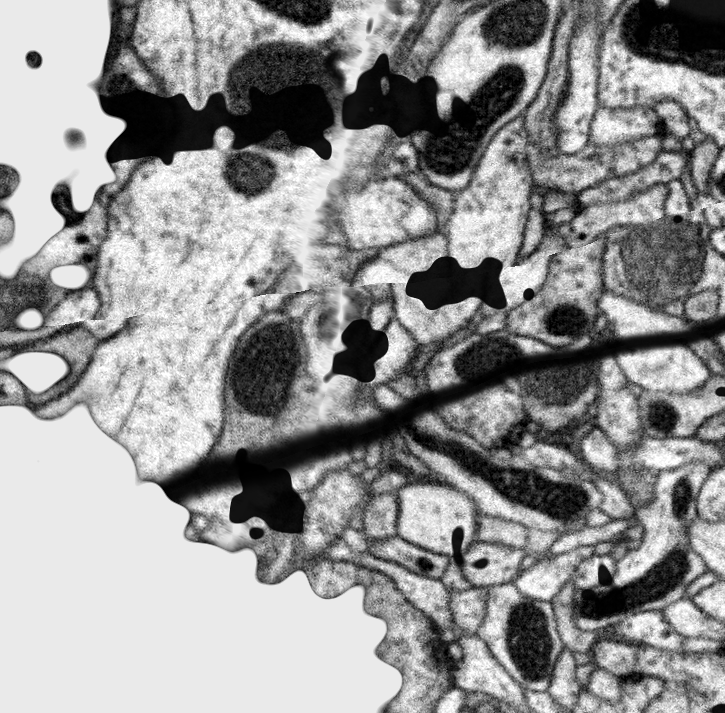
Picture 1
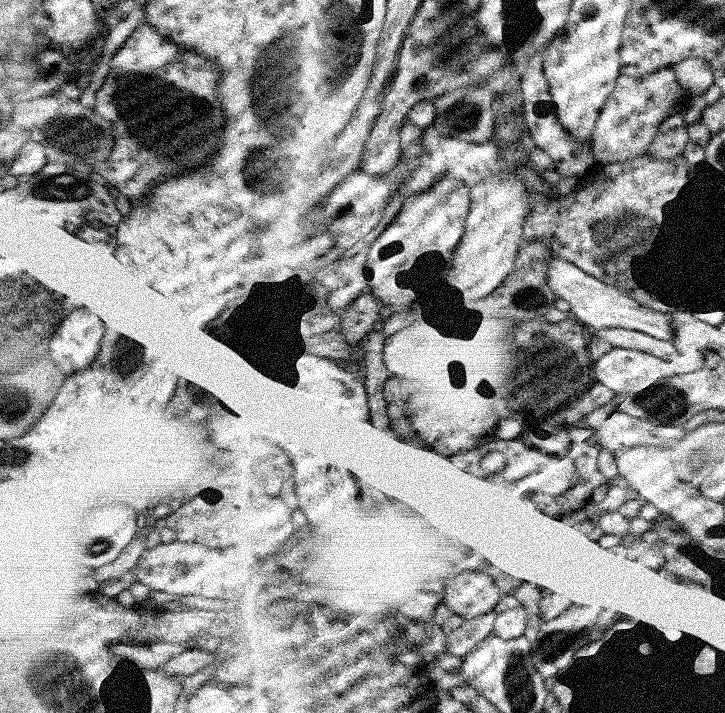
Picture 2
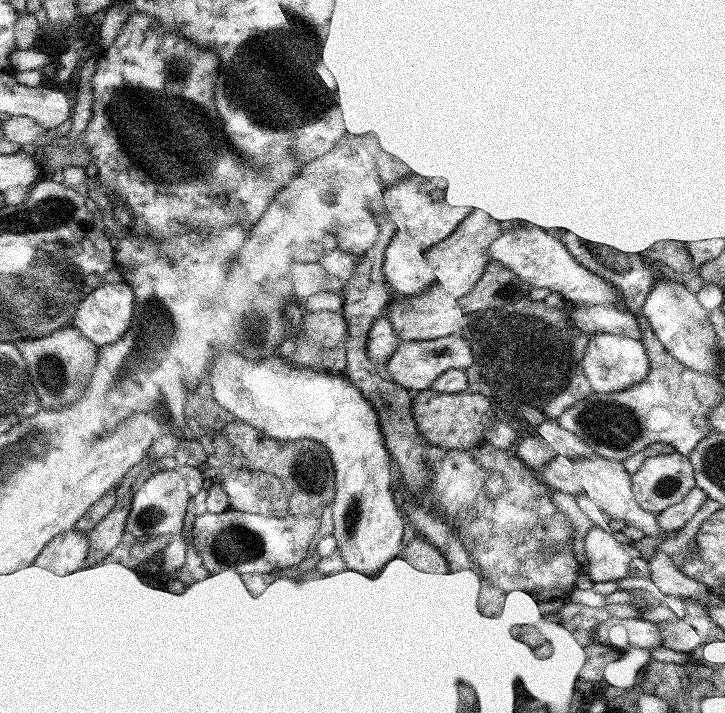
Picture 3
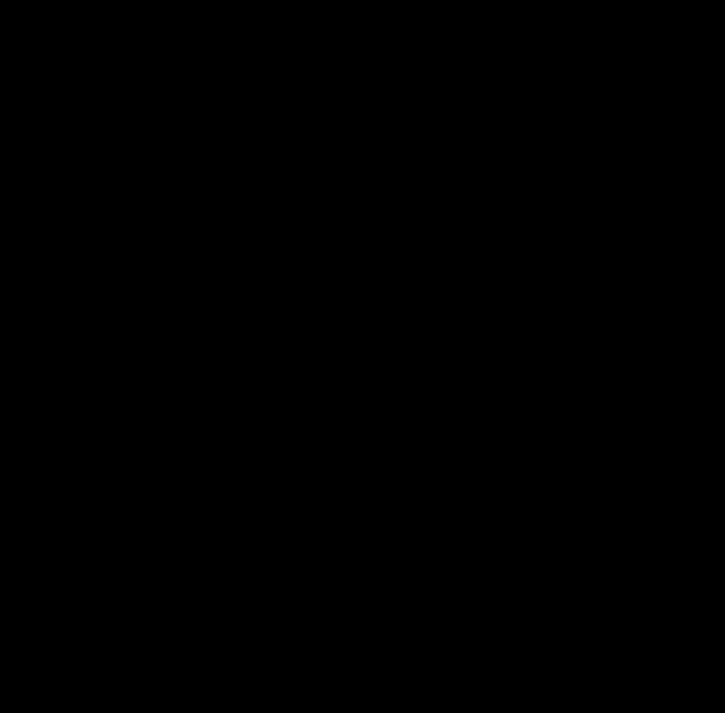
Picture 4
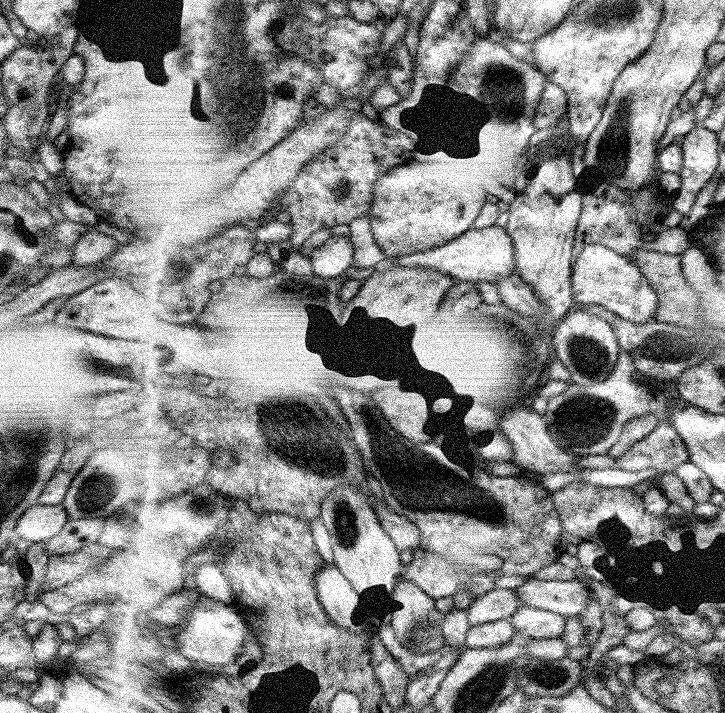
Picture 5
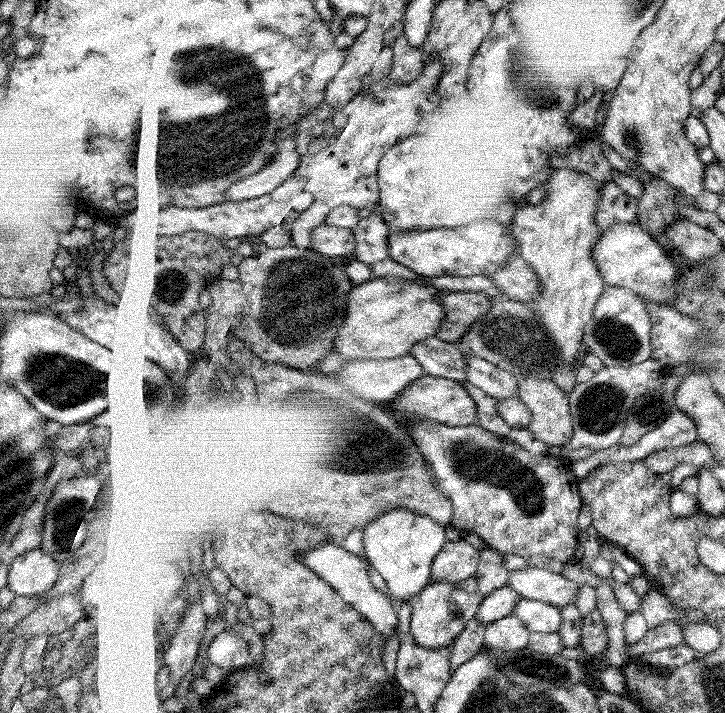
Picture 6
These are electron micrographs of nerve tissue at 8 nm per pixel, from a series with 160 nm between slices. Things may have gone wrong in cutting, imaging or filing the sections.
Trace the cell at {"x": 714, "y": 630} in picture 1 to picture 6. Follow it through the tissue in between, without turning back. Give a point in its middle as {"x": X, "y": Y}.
{"x": 535, "y": 584}

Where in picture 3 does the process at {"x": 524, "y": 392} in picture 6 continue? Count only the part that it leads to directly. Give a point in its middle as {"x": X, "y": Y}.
{"x": 604, "y": 484}

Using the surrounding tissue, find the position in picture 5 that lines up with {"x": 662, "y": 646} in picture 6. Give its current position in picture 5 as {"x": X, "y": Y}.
{"x": 662, "y": 633}

